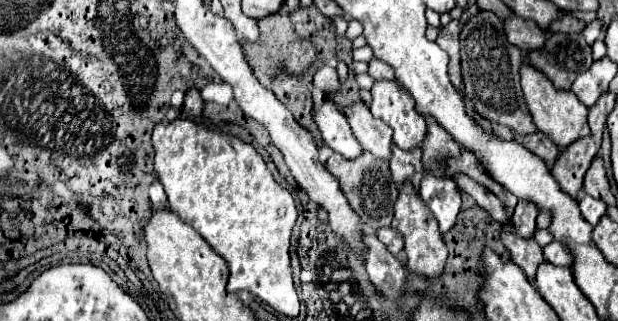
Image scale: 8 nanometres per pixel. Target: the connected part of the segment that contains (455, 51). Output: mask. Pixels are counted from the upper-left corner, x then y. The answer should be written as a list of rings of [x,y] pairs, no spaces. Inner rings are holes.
[[[453,19],[449,25],[445,25],[439,31],[437,45],[449,53],[449,77],[455,87],[461,87],[461,77],[459,77],[459,31],[461,31],[461,21]]]

